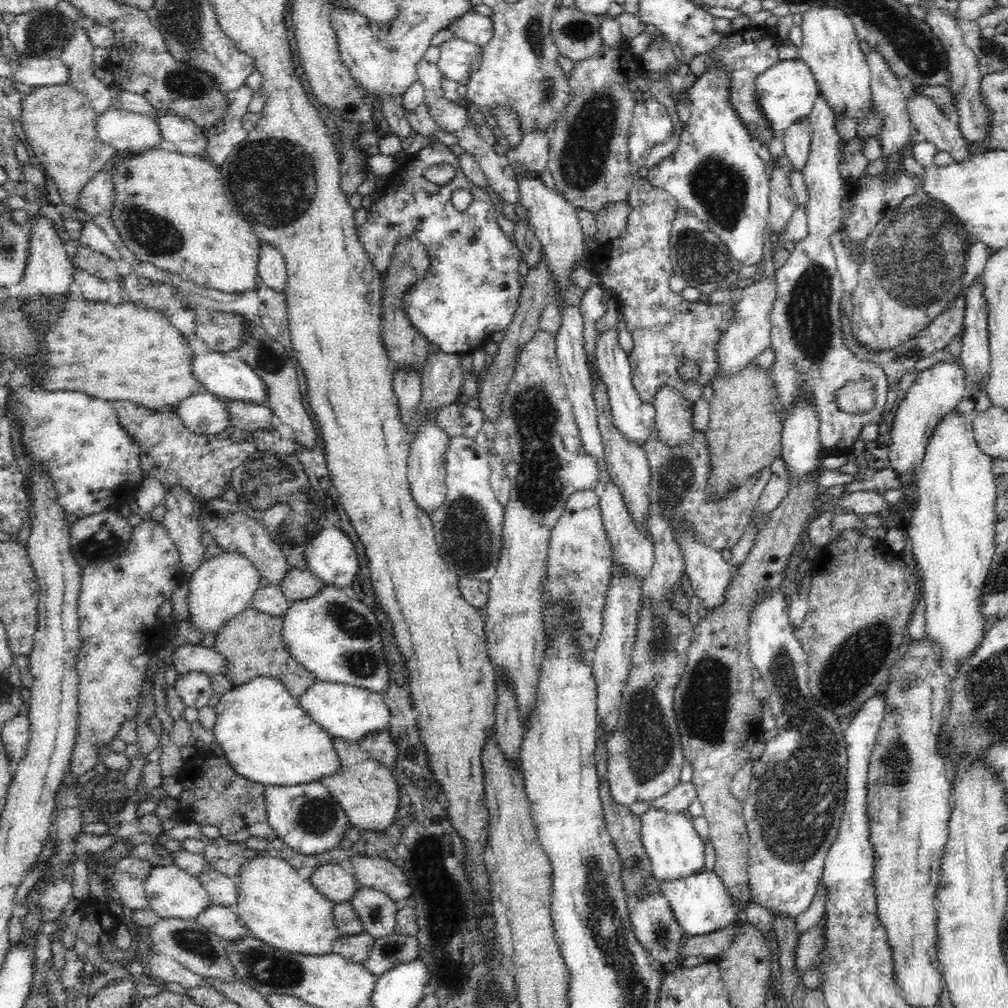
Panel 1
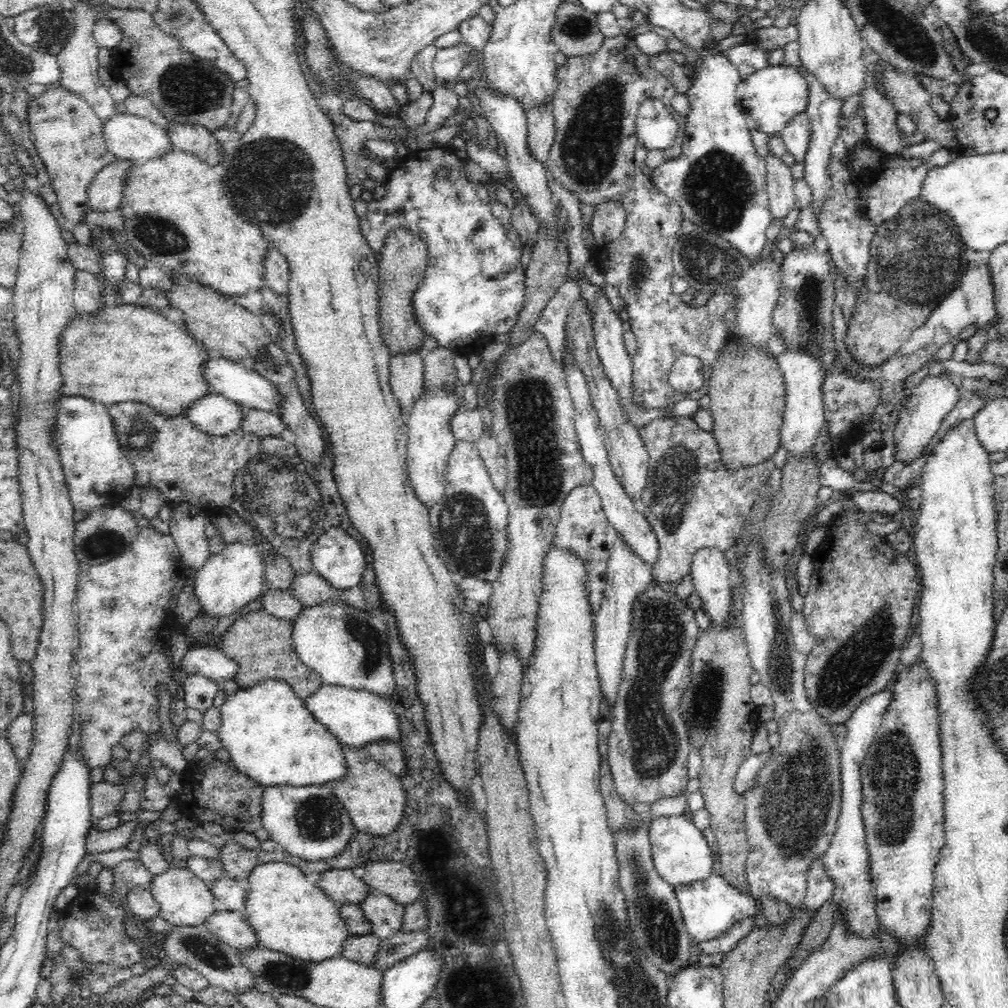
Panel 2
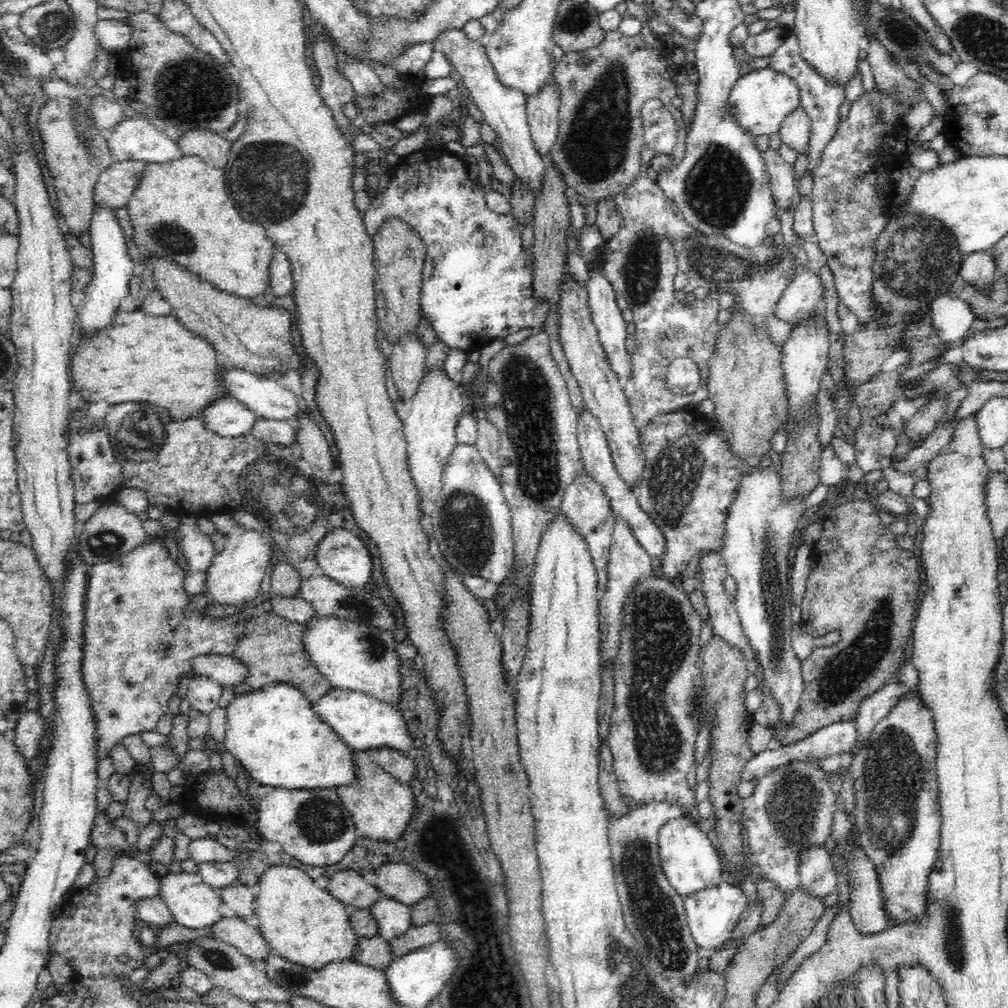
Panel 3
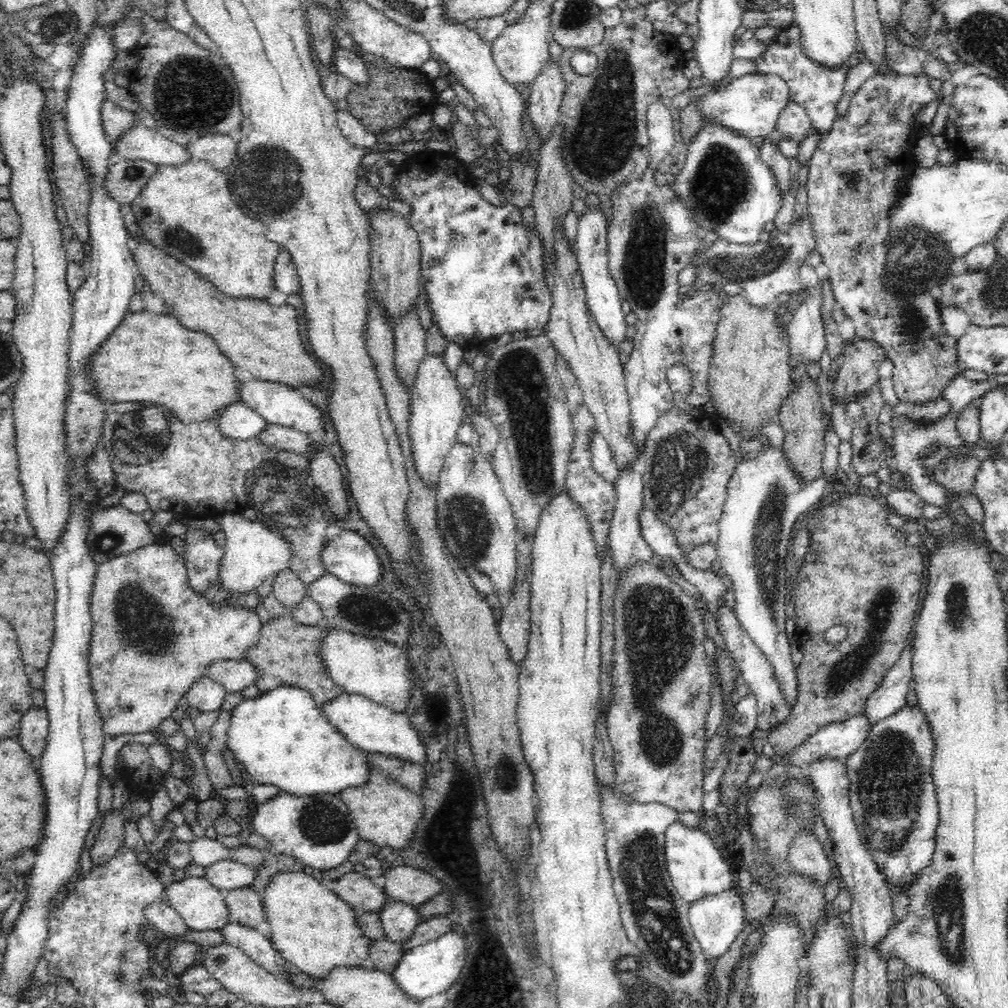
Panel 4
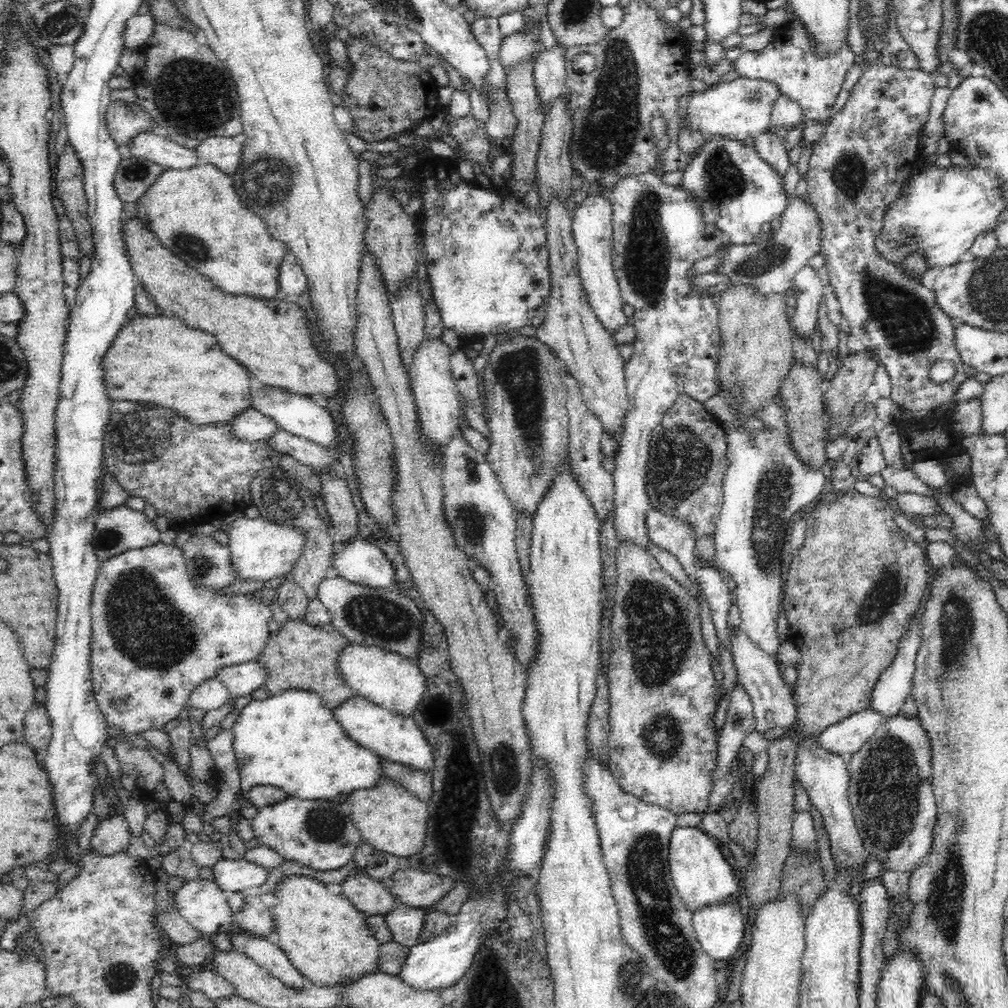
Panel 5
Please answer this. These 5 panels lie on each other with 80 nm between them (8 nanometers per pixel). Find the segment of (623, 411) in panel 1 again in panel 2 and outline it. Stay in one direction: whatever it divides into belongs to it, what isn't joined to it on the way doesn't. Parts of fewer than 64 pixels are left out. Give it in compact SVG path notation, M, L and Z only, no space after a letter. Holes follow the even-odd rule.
M597 289L596 305L593 314L593 330L595 333L595 342L597 346L597 353L601 357L601 363L604 365L605 372L608 373L609 379L614 384L614 387L618 390L619 396L621 396L622 405L626 410L629 410L629 423L633 424L638 430L644 428L644 425L650 424L651 420L655 417L662 417L663 411L645 411L635 407L632 403L632 390L631 381L633 380L633 359L628 354L628 351L624 346L624 328L619 314L614 313L614 310L609 303L603 290Z

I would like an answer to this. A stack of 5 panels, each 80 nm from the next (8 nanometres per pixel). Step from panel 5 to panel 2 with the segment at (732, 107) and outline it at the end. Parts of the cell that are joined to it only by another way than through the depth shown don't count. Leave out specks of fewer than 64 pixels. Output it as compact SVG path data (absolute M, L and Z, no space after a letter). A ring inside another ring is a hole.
M784 64L769 66L752 73L746 80L738 83L735 98L751 127L772 135L775 132L780 133L793 116L806 112L808 94L810 89L806 77L800 70Z

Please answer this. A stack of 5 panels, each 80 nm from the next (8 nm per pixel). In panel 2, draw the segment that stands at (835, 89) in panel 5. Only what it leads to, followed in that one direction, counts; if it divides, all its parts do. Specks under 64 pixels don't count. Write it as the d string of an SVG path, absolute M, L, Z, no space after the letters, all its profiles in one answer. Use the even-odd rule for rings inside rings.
M798 39L785 44L783 50L784 59L782 66L786 64L787 66L792 66L797 70L800 70L802 75L806 77L806 81L808 81L808 89L810 89L810 94L808 94L808 106L806 106L805 113L811 120L811 138L804 160L803 179L811 186L812 201L810 205L814 207L813 211L815 219L818 220L819 206L821 205L821 200L829 187L829 180L827 180L827 172L825 169L827 162L829 161L830 152L832 152L836 138L838 138L838 134L841 130L838 126L838 120L842 117L840 108L842 107L844 100L841 100L841 98L832 98L830 94L828 94L828 91L822 86L822 83L813 74L808 73L808 71L804 69L804 66L800 61Z

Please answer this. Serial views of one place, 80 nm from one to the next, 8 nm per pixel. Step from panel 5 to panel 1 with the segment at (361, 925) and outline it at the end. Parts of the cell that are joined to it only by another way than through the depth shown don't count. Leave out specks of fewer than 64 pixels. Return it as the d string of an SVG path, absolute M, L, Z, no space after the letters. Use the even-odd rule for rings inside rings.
M258 855L246 859L239 869L240 886L234 911L249 934L271 947L296 955L328 955L333 952L334 942L342 935L334 922L332 907L335 903L318 893L310 880L300 877L286 858Z

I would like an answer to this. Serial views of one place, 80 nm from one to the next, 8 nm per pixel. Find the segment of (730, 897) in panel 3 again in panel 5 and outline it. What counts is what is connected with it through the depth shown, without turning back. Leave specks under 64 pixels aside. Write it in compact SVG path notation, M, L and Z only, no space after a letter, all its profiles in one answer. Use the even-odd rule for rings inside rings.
M718 903L694 911L693 929L701 947L716 960L731 960L740 949L746 919L738 903Z

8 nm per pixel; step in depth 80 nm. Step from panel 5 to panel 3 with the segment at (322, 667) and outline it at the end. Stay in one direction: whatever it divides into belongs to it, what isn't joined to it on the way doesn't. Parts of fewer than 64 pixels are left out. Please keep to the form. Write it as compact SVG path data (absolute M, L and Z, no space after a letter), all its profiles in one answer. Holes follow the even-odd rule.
M260 612L250 620L249 634L233 648L232 656L247 665L245 682L253 689L261 689L272 683L288 683L302 691L306 700L317 701L333 687L329 680L313 665L305 653L304 624L290 621L272 612Z

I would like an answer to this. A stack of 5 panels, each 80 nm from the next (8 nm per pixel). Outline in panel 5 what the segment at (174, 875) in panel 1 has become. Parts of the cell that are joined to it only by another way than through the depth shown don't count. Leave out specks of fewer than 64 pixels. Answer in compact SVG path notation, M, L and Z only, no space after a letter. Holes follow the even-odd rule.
M190 880L176 890L175 908L191 927L204 935L228 933L236 926L228 896L214 881Z

